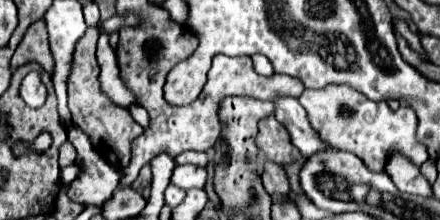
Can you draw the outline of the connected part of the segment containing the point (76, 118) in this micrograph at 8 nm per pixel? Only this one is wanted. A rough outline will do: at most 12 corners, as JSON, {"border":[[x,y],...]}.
{"border":[[97,28],[75,46],[73,122],[121,172],[143,128],[99,92]]}

